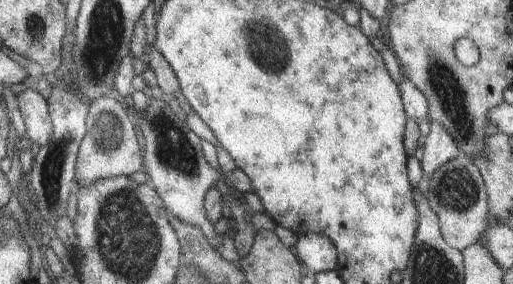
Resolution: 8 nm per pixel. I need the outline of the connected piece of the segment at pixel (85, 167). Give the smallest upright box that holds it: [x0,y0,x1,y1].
[74,95,144,188]

